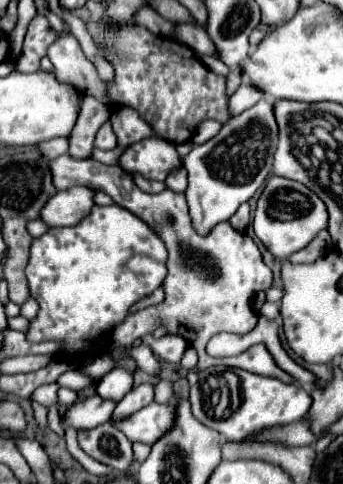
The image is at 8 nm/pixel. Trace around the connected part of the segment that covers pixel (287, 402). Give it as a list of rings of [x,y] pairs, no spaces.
[[[232,369],[232,375],[238,375],[238,387],[232,387],[230,391],[230,415],[226,419],[212,419],[204,413],[202,407],[202,381],[206,379],[208,371],[200,373],[198,383],[190,387],[190,405],[192,405],[192,415],[206,427],[216,429],[226,441],[240,441],[252,433],[258,433],[258,429],[268,429],[274,425],[288,425],[292,421],[298,421],[304,417],[312,405],[312,397],[308,391],[304,391],[296,383],[282,383],[276,377],[264,377],[256,375],[250,371],[242,369]]]

